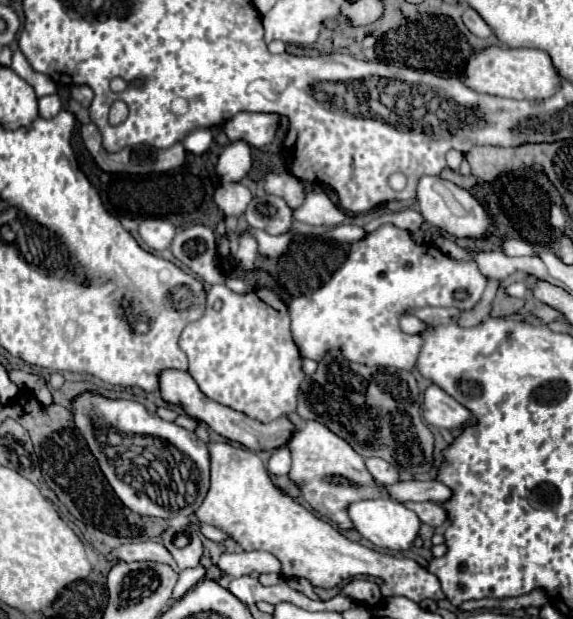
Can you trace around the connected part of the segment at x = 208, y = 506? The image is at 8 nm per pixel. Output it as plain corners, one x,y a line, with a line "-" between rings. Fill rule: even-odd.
209,443
211,451
211,489
195,511
201,523
225,531
245,551
265,549
281,561
283,577
303,577
313,587
333,589
343,581
359,575
383,581
383,597
405,595
421,603
425,599
445,599
439,579
407,557
393,557
373,551
357,541
349,541
341,531
325,519
313,515
293,497
283,493
269,477
263,461
247,449
231,447
229,443

